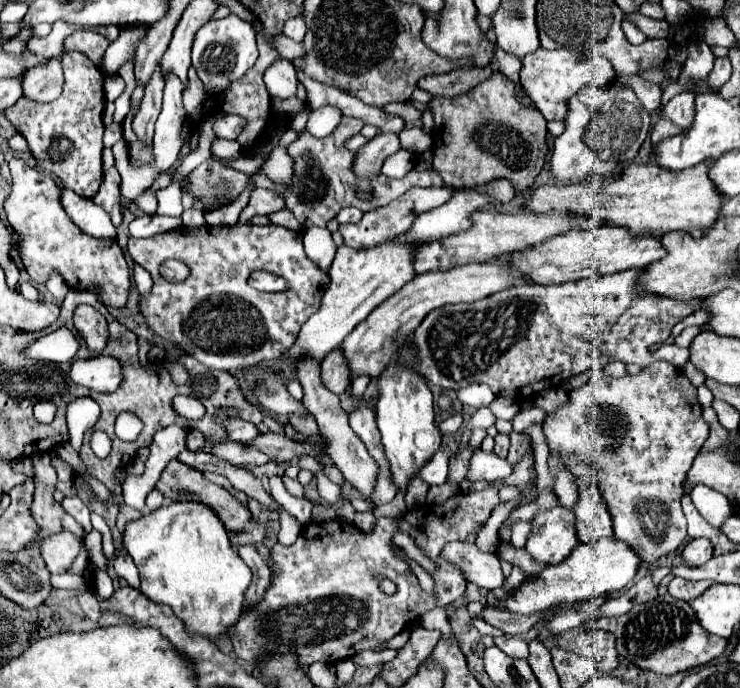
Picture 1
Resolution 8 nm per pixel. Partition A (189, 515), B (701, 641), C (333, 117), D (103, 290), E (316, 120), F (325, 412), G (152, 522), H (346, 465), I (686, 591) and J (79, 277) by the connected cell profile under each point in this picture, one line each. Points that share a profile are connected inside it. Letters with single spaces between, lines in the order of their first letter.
A G
B
C E
D J
F H
I

